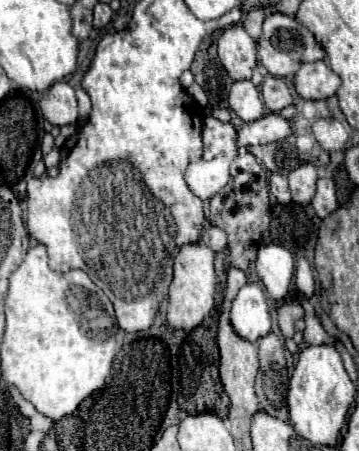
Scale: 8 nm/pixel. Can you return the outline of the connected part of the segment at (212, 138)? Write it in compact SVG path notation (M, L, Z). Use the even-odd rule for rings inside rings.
M206 116L204 126L202 126L202 142L204 142L204 154L200 160L192 162L186 170L186 184L188 188L202 200L212 198L218 190L226 186L230 180L228 166L230 162L238 156L238 144L236 144L236 128L232 122L220 122L218 118Z

